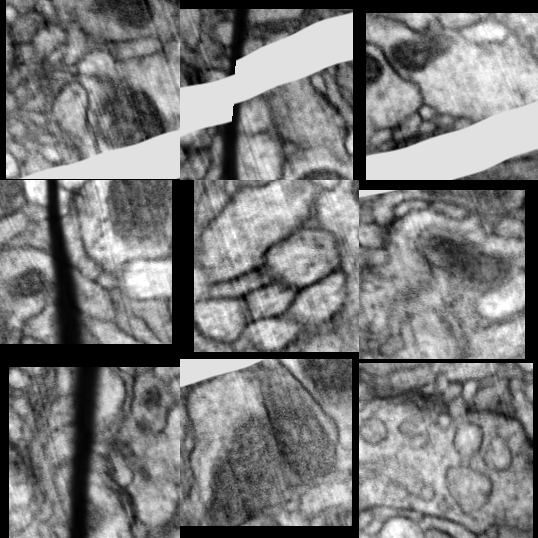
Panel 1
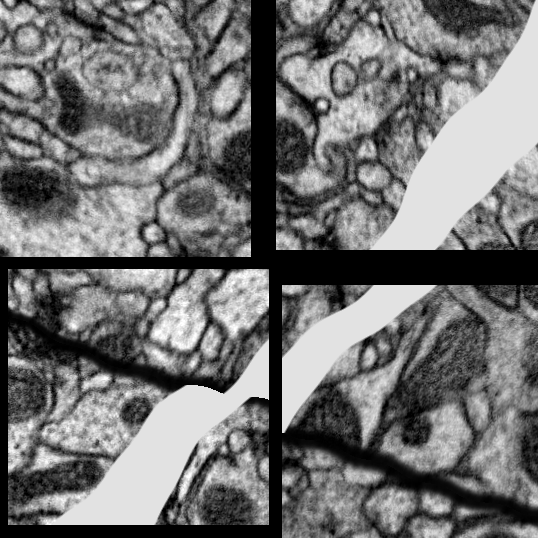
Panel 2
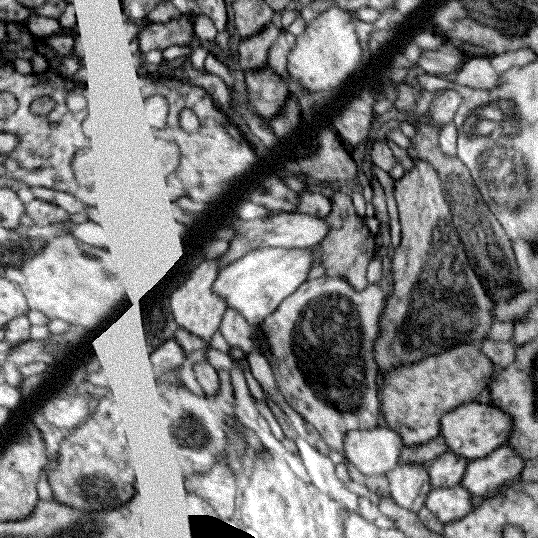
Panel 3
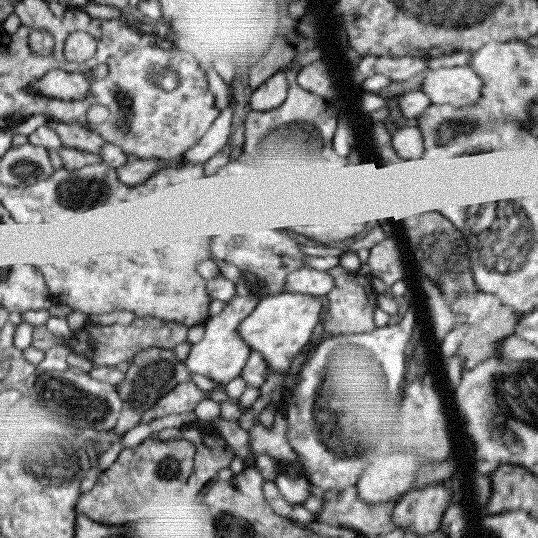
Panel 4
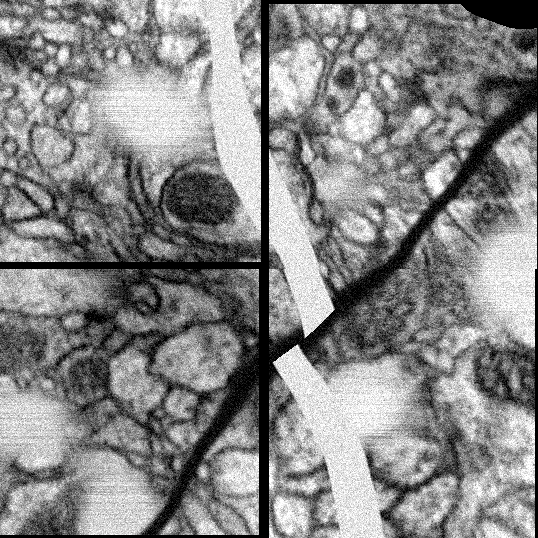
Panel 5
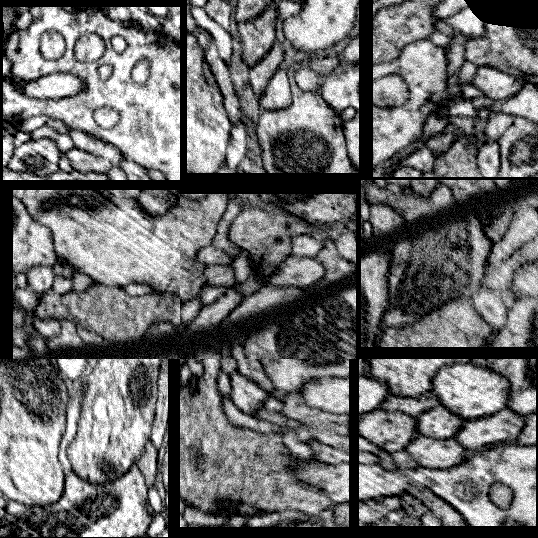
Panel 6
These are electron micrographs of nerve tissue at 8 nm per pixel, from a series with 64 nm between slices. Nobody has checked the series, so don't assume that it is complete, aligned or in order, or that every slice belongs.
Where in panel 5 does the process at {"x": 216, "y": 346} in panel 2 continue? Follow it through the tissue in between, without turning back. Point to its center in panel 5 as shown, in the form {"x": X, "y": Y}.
{"x": 181, "y": 405}

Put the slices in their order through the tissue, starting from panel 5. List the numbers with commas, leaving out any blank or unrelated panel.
5, 1, 3, 6, 4, 2

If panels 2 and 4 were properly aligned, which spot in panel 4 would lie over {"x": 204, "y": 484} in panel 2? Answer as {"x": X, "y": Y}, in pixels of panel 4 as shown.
{"x": 208, "y": 502}

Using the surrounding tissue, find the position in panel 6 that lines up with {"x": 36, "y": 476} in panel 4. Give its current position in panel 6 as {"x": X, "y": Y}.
{"x": 23, "y": 411}

